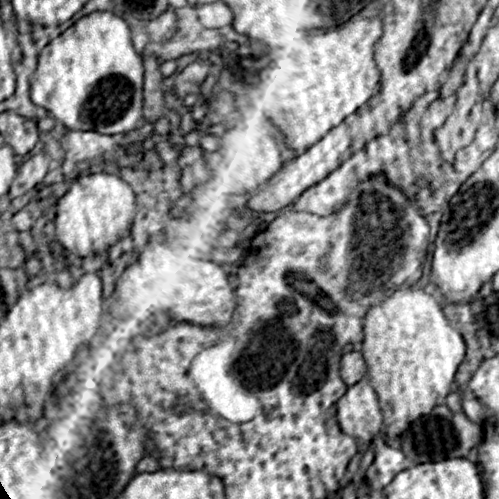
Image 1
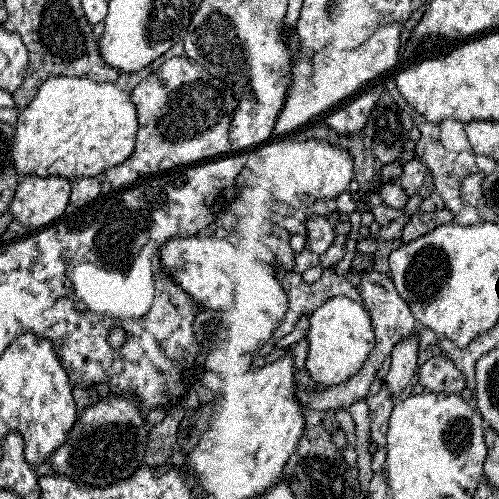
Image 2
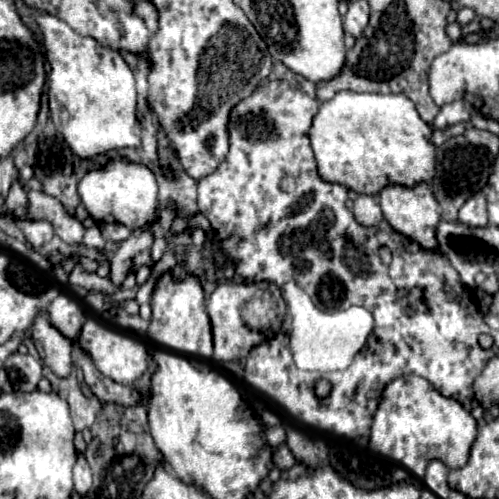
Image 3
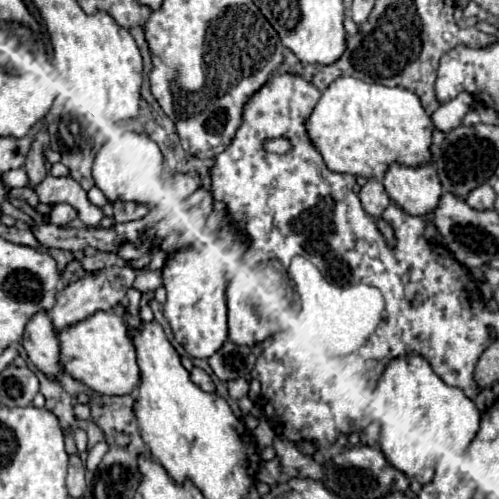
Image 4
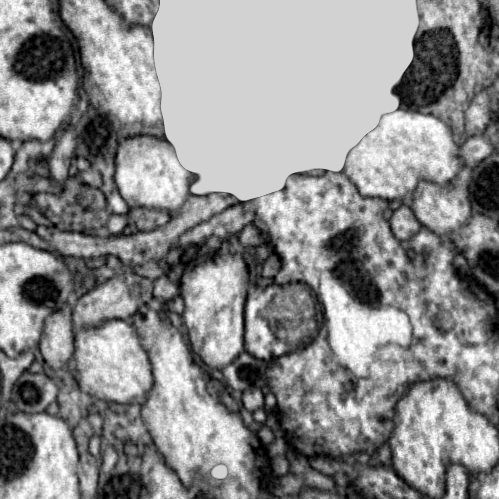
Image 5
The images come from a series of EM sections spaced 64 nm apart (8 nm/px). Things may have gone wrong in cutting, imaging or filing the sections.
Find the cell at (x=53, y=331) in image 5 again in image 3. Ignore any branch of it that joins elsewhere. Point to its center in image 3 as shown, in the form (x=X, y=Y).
(x=55, y=349)

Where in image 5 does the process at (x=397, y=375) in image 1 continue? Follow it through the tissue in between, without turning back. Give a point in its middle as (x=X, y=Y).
(x=386, y=152)

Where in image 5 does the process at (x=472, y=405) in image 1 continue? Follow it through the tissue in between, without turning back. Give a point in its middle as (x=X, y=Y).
(x=475, y=151)

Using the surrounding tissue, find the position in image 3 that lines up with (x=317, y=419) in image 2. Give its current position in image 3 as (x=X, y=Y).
(x=141, y=419)

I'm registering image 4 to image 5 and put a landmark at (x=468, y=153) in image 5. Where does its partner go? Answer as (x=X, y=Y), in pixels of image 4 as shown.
(x=435, y=125)

